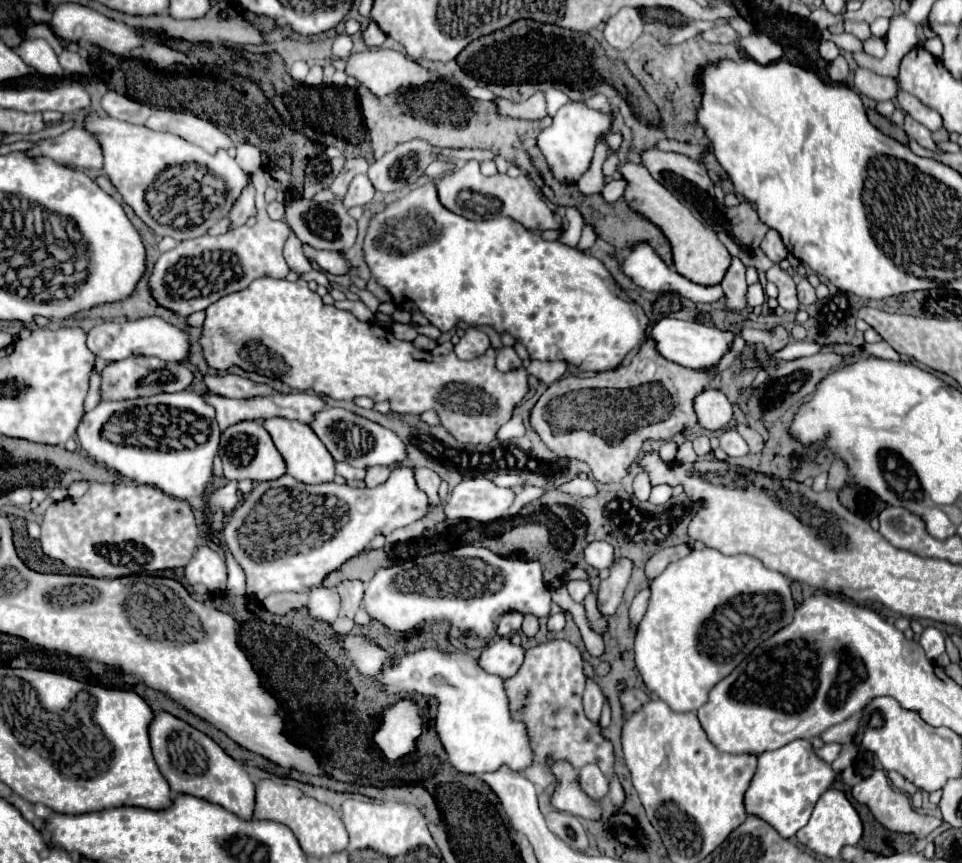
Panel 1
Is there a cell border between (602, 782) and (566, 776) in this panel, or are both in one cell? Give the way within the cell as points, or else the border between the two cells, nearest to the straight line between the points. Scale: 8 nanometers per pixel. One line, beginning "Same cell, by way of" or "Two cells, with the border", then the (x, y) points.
Two cells, with the border (579, 770), (577, 780), (580, 783), (581, 792), (584, 792), (585, 796), (598, 802)

